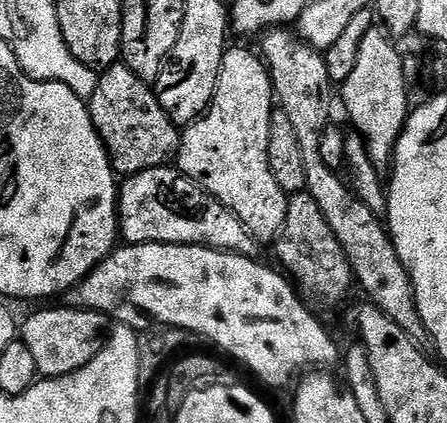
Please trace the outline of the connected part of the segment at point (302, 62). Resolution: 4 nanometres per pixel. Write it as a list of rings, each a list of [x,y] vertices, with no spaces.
[[[274,28],[268,31],[260,42],[259,54],[269,67],[269,76],[273,79],[273,92],[279,109],[285,113],[287,120],[291,120],[291,128],[295,128],[295,136],[303,152],[303,168],[307,168],[305,190],[315,200],[315,204],[319,204],[327,224],[331,224],[331,232],[335,232],[339,244],[345,249],[356,285],[365,289],[365,294],[369,297],[366,299],[372,305],[391,316],[391,320],[395,320],[401,328],[412,334],[414,339],[424,339],[425,326],[421,323],[417,311],[413,285],[403,260],[399,260],[399,252],[395,252],[386,223],[357,198],[350,183],[343,182],[341,176],[329,168],[320,155],[322,134],[332,121],[333,83],[327,76],[324,57],[308,42],[302,42],[289,28]]]

